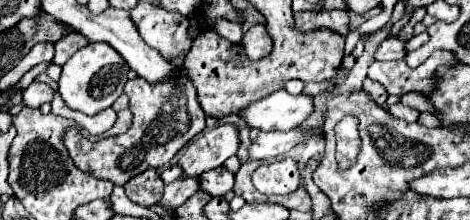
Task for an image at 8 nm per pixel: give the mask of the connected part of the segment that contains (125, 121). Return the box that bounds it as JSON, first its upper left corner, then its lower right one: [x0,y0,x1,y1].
[96,109,131,140]

